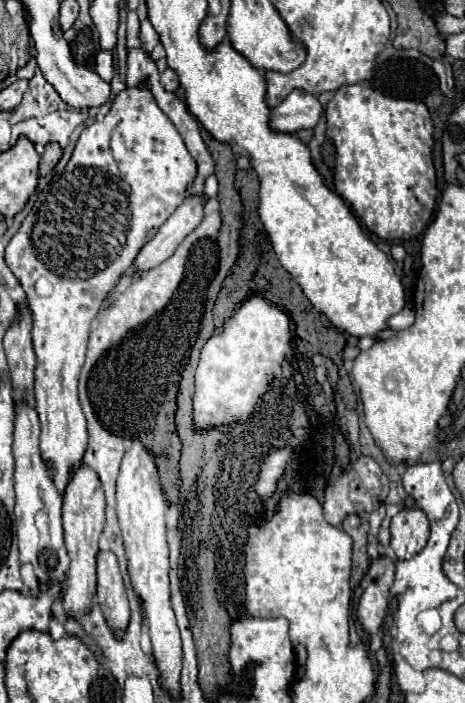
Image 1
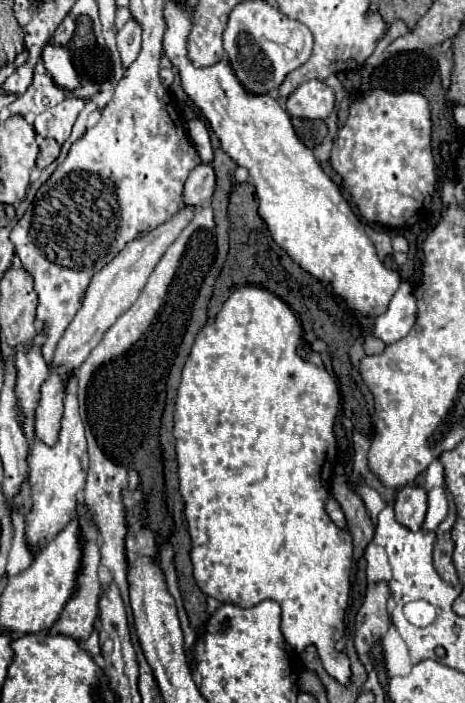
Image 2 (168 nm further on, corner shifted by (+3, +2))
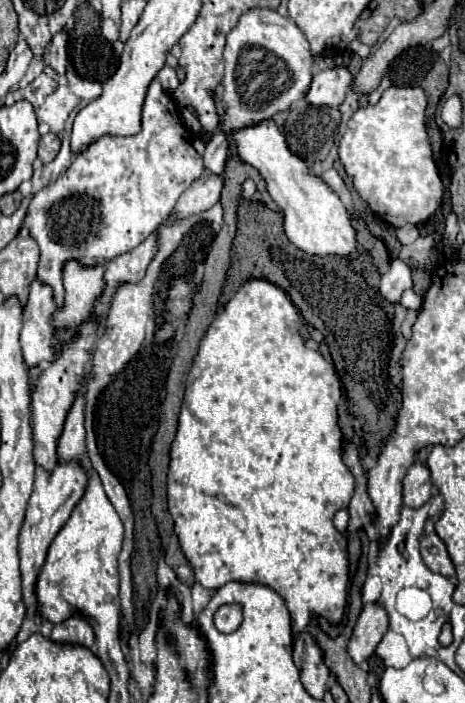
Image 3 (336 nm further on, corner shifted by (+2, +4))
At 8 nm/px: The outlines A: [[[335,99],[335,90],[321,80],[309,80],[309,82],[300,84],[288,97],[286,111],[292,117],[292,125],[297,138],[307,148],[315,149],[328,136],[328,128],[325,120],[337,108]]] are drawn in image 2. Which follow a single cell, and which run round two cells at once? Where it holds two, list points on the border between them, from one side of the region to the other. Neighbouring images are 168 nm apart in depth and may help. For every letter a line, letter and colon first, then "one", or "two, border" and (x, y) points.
A: two, border (292, 117), (297, 115), (299, 117), (320, 118), (324, 120)

